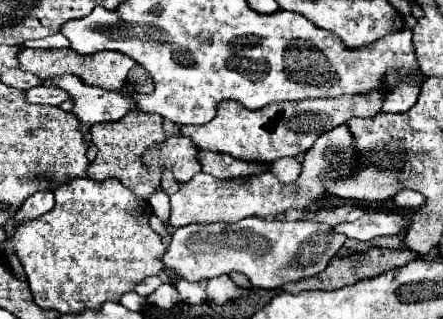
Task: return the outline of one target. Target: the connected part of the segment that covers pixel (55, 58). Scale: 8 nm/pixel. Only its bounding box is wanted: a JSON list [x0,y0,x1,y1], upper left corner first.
[18,48,136,90]

